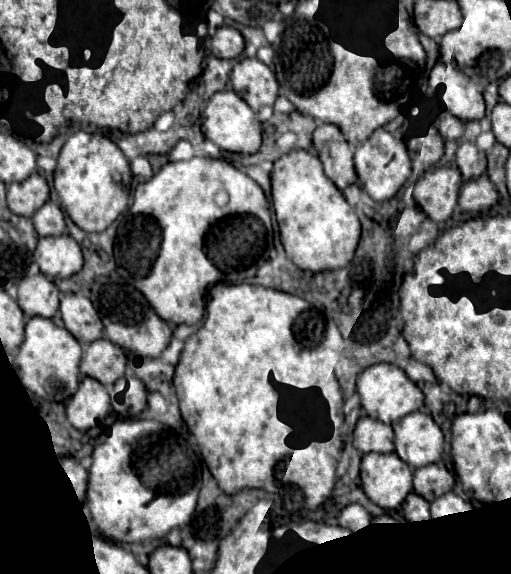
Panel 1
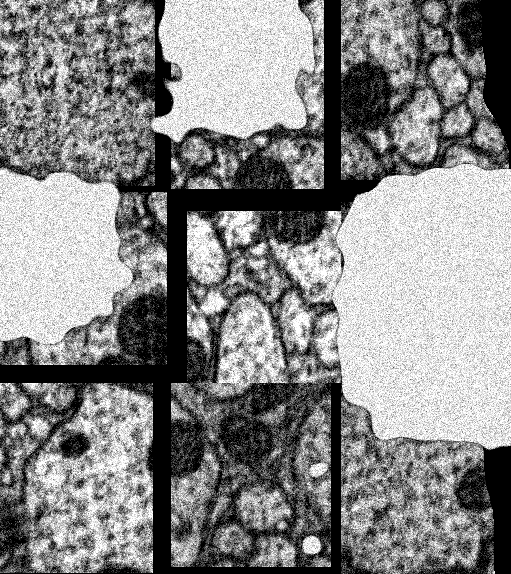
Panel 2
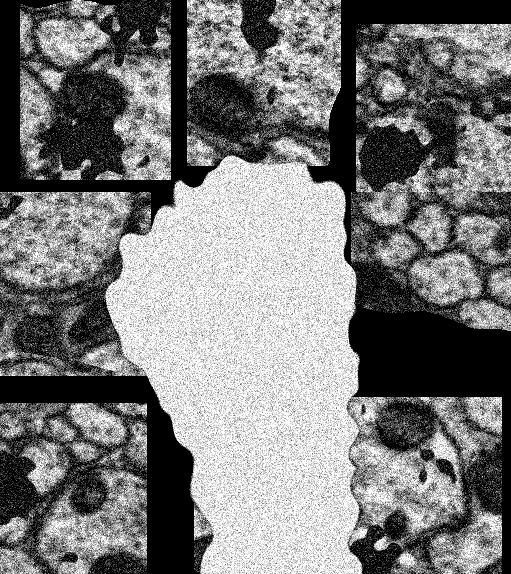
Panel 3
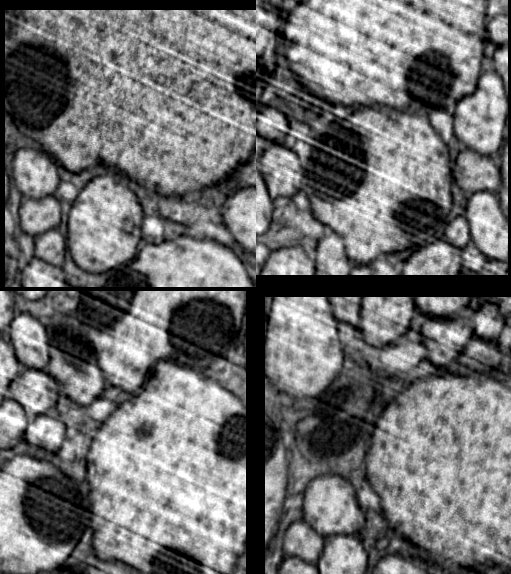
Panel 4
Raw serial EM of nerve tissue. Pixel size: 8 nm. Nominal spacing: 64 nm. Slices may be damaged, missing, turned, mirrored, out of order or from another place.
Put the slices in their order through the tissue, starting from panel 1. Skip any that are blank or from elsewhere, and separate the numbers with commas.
1, 4, 2, 3

